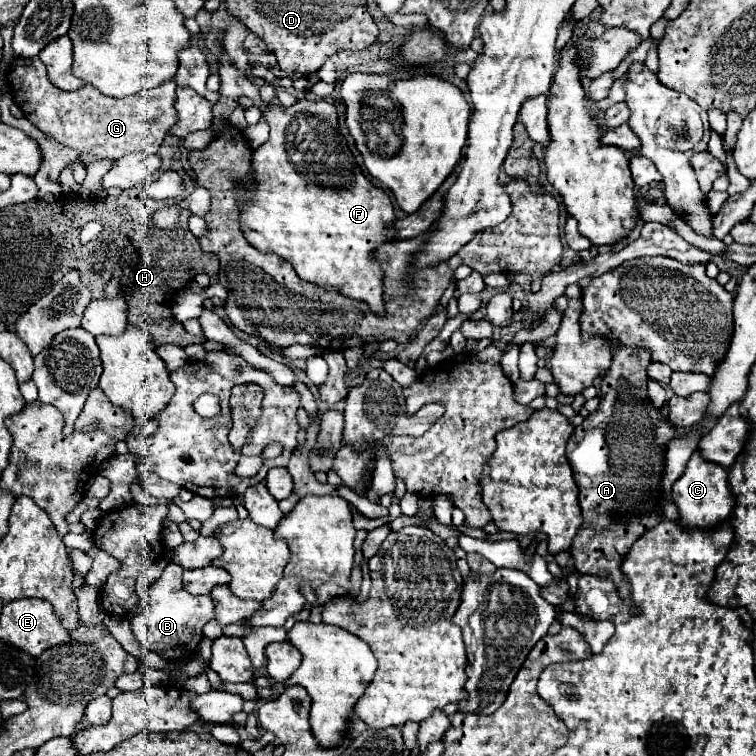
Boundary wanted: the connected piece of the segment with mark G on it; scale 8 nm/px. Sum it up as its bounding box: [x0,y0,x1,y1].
[7,58,177,165]

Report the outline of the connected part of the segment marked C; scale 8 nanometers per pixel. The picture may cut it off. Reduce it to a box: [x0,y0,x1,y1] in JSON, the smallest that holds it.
[671,449,735,527]

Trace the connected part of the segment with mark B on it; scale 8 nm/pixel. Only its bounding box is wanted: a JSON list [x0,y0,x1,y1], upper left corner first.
[131,563,213,659]

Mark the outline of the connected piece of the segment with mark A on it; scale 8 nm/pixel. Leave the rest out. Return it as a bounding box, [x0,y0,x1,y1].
[567,347,677,611]

